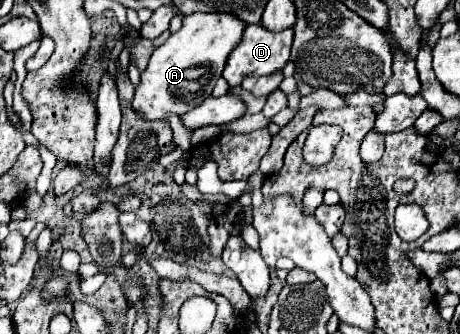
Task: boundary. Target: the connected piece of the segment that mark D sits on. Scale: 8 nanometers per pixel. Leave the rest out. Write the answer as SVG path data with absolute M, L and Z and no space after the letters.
M262 24L246 26L242 41L226 60L226 67L222 76L227 80L230 87L234 87L237 86L237 83L240 85L246 76L266 76L266 74L274 74L274 70L282 70L286 66L286 62L290 60L292 38L294 38L292 28L282 30L282 32L270 32Z

